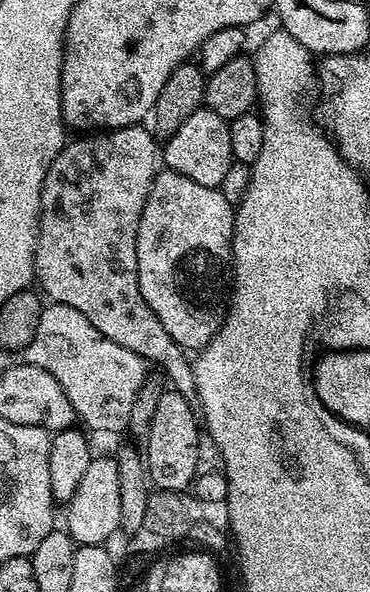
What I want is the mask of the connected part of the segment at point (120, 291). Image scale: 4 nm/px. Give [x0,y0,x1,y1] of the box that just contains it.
[34,124,200,404]

